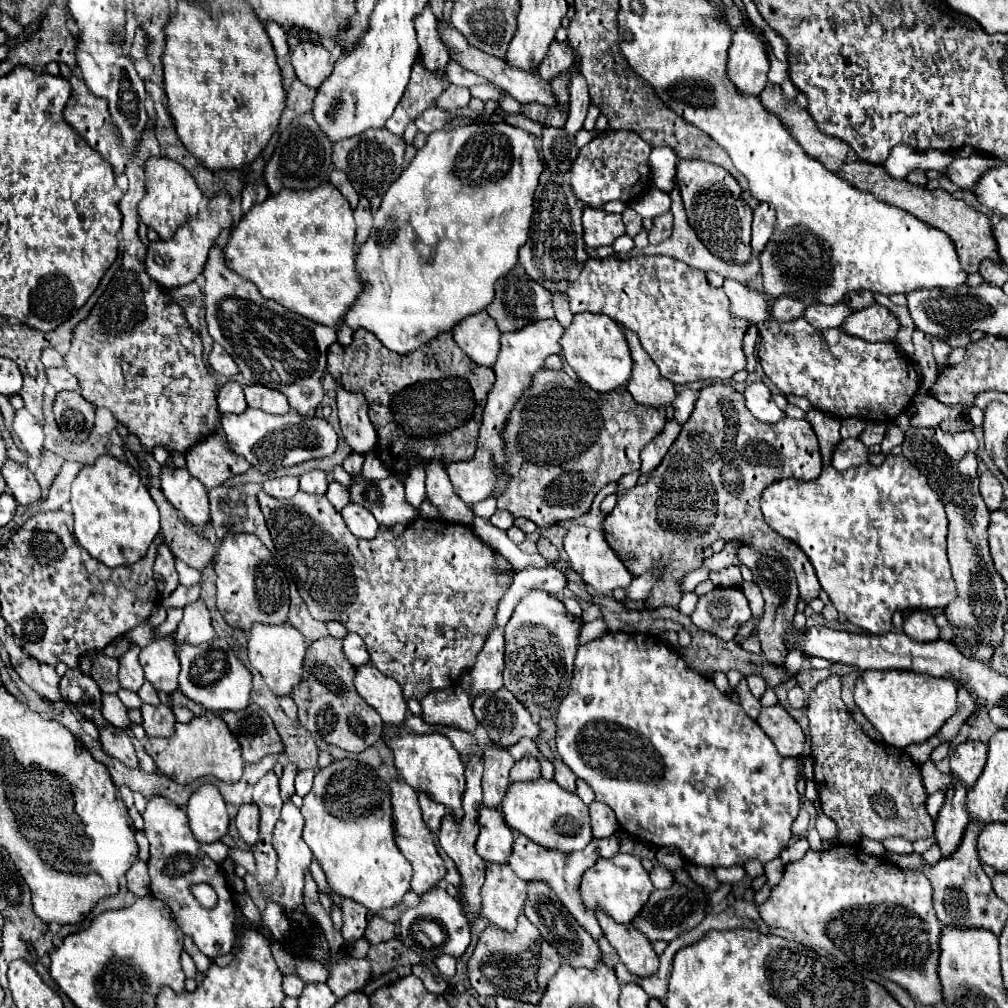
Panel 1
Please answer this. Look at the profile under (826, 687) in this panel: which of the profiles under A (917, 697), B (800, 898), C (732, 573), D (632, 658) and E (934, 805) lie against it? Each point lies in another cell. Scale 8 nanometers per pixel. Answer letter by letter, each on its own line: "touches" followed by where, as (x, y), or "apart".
A: touches (893, 746)
B: touches (847, 844)
C: apart
D: touches (813, 765)
E: touches (927, 809)

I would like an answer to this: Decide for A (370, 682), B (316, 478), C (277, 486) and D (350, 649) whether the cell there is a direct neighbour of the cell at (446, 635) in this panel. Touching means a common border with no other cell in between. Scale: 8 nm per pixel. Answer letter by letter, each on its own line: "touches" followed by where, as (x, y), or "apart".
A: touches (391, 678)
B: touches (311, 493)
C: touches (278, 498)
D: touches (364, 644)

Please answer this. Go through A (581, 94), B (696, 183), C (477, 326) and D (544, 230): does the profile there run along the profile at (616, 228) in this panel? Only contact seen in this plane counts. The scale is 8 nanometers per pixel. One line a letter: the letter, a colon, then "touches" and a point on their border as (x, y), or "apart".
A: apart
B: apart
C: apart
D: touches (582, 227)

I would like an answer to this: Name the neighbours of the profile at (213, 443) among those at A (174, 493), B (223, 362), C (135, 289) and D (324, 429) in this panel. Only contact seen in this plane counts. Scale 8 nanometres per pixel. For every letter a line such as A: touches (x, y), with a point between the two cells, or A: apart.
A: touches (196, 478)
B: apart
C: touches (198, 442)
D: touches (242, 457)

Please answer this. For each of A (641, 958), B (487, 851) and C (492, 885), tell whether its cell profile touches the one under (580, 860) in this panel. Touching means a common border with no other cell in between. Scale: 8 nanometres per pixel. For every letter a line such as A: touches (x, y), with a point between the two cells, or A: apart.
A: touches (598, 922)
B: touches (511, 847)
C: touches (515, 873)

